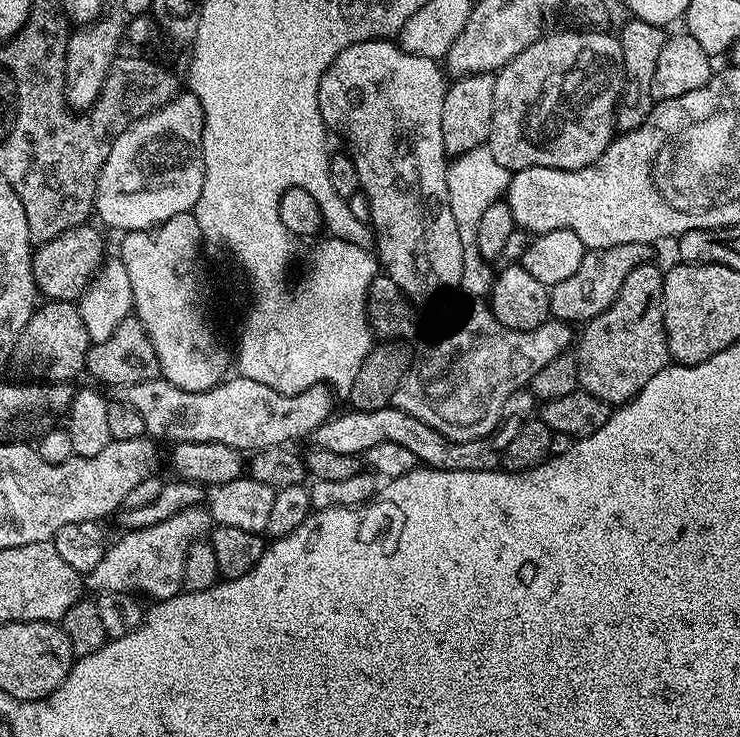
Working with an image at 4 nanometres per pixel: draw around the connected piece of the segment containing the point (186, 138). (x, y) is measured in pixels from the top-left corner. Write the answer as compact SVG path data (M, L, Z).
M184 90L161 108L155 108L140 120L131 121L117 132L96 183L94 212L97 217L100 215L99 223L120 228L121 233L142 232L158 224L165 224L174 218L174 214L192 212L202 194L204 181L204 155L200 145L203 129L202 102L191 90Z

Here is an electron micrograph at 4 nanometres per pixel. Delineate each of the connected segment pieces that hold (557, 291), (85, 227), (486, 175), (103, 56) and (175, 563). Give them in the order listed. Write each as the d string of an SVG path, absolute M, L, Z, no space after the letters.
M626 242L622 246L609 248L587 249L578 270L574 270L572 276L549 287L551 315L555 319L563 320L565 324L580 326L602 314L602 310L606 310L618 298L618 290L622 290L626 274L630 274L634 266L649 263L653 259L652 251L653 245L638 242Z
M85 222L70 230L62 230L62 234L50 238L33 251L32 273L36 291L41 297L48 300L79 301L86 286L106 259L104 240L99 232L101 229L91 228L90 225L91 223Z
M486 146L474 148L455 157L448 165L448 197L450 198L450 214L454 214L454 222L458 226L458 238L462 238L462 278L459 291L465 292L468 298L484 298L492 291L494 268L489 261L484 260L479 253L477 231L478 220L489 209L490 204L499 201L508 191L508 183L512 173L506 166L501 166L494 159L494 154Z
M108 10L91 24L81 25L69 33L64 75L64 96L67 98L69 109L76 112L89 111L97 105L95 102L100 96L120 40L122 44L127 21L126 12Z
M197 506L184 508L154 526L146 526L133 532L125 531L124 537L117 544L109 543L105 547L102 562L98 562L94 570L87 572L87 591L92 594L130 592L141 597L152 596L153 601L174 598L184 588L184 567L188 550L203 537L200 535L204 531L204 535L209 531L209 528L207 507Z

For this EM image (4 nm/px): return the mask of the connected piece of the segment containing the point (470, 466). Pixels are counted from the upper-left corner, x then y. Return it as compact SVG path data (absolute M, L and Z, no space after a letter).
M391 406L376 410L347 410L337 411L328 417L322 426L312 431L310 440L315 447L322 450L331 450L334 454L350 454L363 457L370 446L378 446L378 442L394 442L412 451L416 460L429 468L438 470L478 470L479 472L491 472L499 469L502 464L502 456L488 445L487 439L482 440L451 440L446 438L434 426L426 426L426 422L418 422L406 410Z

